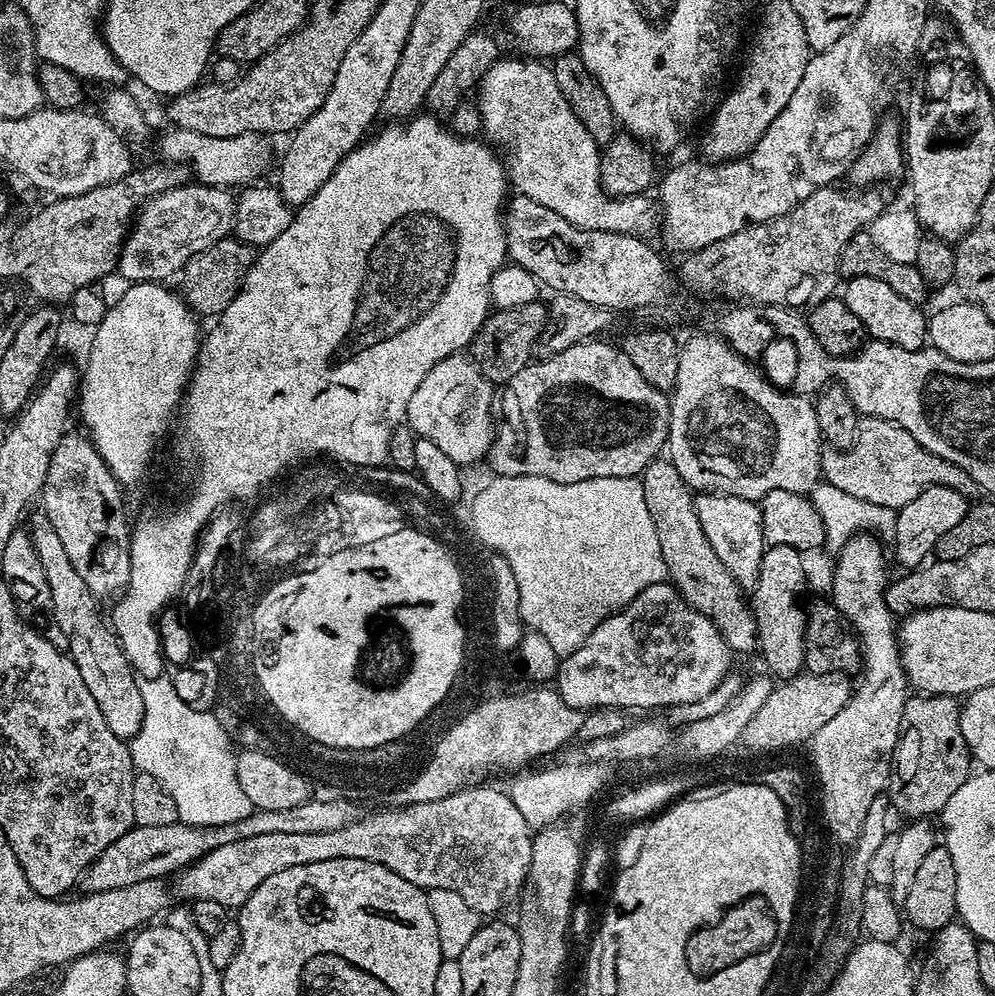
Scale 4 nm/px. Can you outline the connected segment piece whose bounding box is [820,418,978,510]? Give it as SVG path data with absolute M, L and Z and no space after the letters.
M865 419L859 425L856 440L847 451L838 448L828 448L820 453L820 470L823 479L838 490L850 494L859 500L865 500L871 504L877 504L883 508L899 510L906 506L906 502L914 502L922 490L932 486L944 486L950 490L956 490L966 497L972 498L977 495L978 489L976 483L962 470L962 466L954 466L954 462L946 462L946 458L938 458L938 454L930 454L910 434L906 434L904 428L893 424L891 420L873 420Z

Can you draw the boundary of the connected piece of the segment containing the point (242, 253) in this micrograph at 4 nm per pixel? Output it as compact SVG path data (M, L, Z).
M235 238L219 240L214 246L194 254L194 258L185 262L178 276L179 295L184 297L185 304L197 317L219 317L220 313L226 310L226 306L230 306L230 302L236 296L236 291L240 289L240 281L243 280L246 271L244 260L255 261L257 255L257 249L251 244L243 244L241 240Z

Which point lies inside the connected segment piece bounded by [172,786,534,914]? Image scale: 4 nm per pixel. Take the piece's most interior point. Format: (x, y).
(476, 842)

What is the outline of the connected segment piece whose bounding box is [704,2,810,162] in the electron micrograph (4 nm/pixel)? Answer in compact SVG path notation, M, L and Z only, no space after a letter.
M786 2L770 5L752 40L752 49L744 60L744 69L732 93L728 97L725 95L711 113L712 133L704 140L704 152L709 156L705 157L709 161L738 160L755 148L774 118L786 110L786 102L790 102L794 90L798 90L798 82L802 82L802 74L806 74L809 55L810 49L798 14L794 14Z

